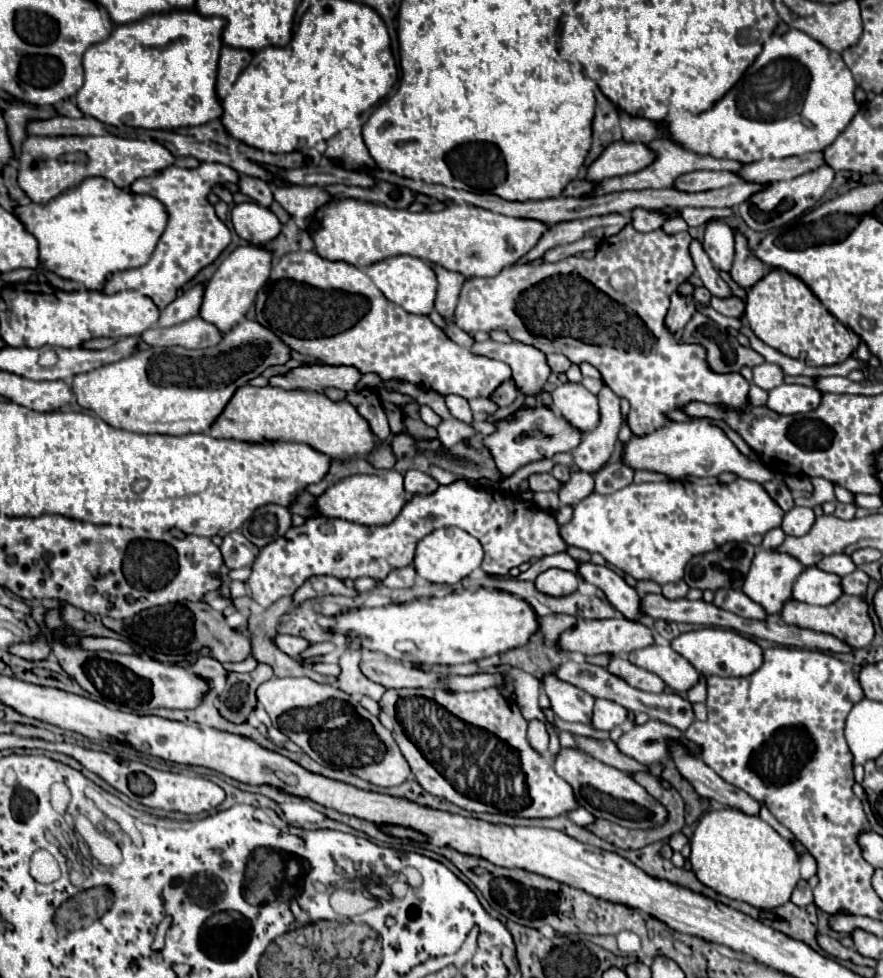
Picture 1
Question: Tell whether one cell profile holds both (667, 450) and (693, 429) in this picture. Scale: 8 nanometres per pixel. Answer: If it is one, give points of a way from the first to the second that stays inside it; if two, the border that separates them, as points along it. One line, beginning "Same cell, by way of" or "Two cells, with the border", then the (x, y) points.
Same cell, by way of (678, 446)

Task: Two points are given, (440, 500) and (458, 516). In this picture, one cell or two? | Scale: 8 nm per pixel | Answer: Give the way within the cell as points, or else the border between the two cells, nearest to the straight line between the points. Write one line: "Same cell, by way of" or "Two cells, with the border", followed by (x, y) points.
Same cell, by way of (464, 509)

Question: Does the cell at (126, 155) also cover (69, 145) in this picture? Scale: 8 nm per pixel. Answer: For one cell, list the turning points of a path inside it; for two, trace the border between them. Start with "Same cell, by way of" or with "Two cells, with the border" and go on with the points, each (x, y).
Same cell, by way of (120, 143)

